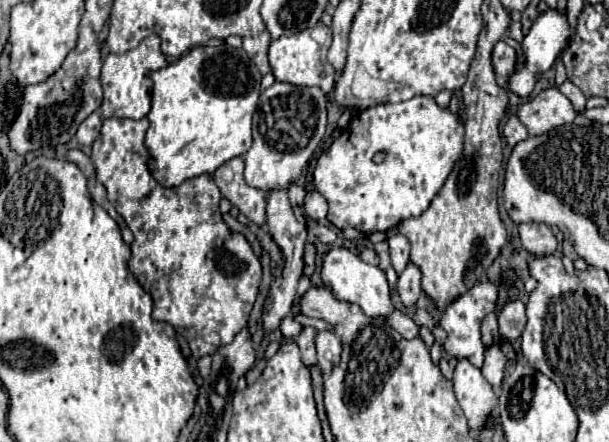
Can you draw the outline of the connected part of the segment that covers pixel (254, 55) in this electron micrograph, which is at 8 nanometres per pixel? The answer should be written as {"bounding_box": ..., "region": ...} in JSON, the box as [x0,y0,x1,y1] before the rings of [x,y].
{"bounding_box":[242,31,270,75],"region":[[[262,31],[258,37],[244,37],[242,49],[246,55],[252,59],[252,63],[258,67],[262,75],[270,73],[270,63],[268,63],[268,47],[270,47],[270,33]]]}

